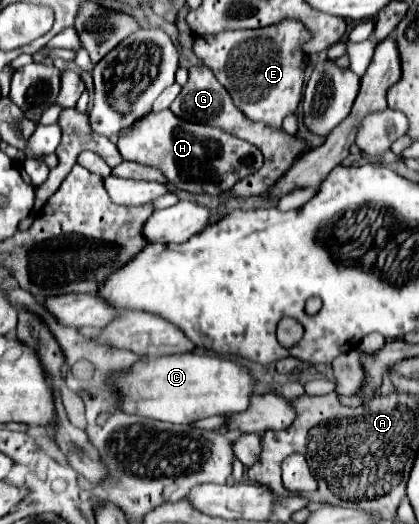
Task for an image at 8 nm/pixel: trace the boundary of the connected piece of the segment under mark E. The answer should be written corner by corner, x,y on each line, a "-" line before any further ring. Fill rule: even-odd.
280,21
262,29
196,37
194,53
214,71
216,79
232,95
234,105
240,107
250,121
264,121
268,127
282,129
282,121
296,113
302,101
306,69
306,53
302,53
302,45
308,37
308,29
300,21

